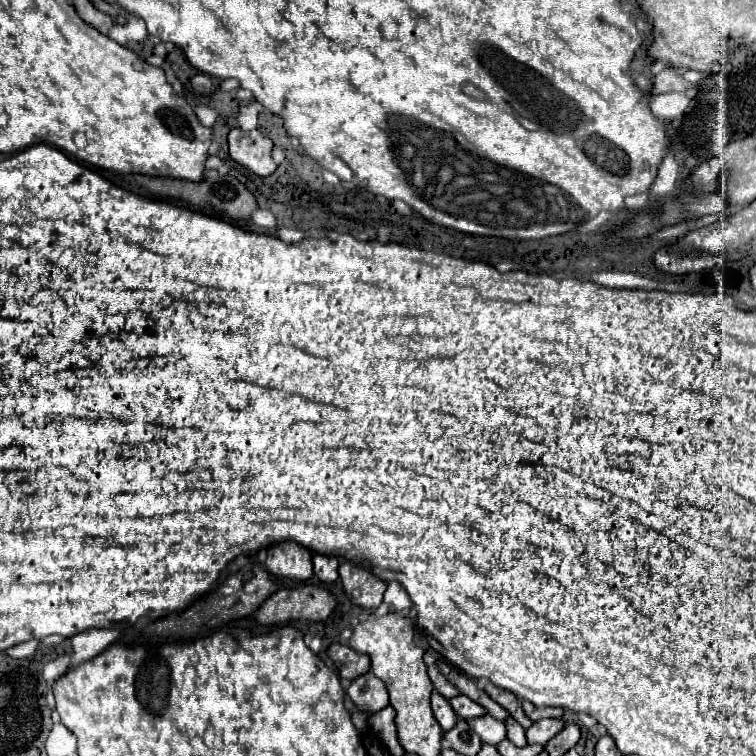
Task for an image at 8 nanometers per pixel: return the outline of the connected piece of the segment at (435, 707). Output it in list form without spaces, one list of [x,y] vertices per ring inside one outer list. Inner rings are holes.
[[[436,690],[432,692],[430,702],[432,702],[432,712],[434,712],[438,724],[442,726],[442,730],[450,730],[456,724],[456,720],[458,720],[454,710],[452,710],[452,706],[450,706],[450,702],[444,700],[442,694],[436,694]]]

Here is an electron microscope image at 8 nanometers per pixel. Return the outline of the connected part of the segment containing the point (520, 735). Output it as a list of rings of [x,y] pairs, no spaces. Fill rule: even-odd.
[[[508,716],[504,724],[506,724],[506,732],[508,732],[508,734],[506,734],[506,738],[508,738],[508,740],[512,740],[516,746],[526,746],[526,744],[528,744],[528,742],[526,742],[524,728],[522,728],[514,718],[510,718],[510,716]]]

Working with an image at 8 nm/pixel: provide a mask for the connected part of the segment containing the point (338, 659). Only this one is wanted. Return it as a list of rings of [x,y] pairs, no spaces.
[[[332,644],[328,648],[328,656],[334,660],[334,666],[336,666],[340,678],[354,680],[370,670],[370,658],[344,644]]]

